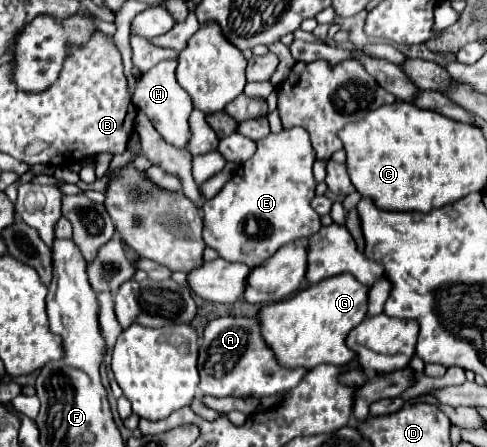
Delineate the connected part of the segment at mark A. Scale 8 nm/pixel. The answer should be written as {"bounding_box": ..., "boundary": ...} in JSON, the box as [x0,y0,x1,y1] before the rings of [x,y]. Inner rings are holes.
{"bounding_box":[199,318,307,398],"boundary":[[[215,318],[211,320],[201,338],[199,346],[199,390],[203,394],[223,398],[223,396],[237,396],[237,398],[265,398],[273,394],[283,394],[295,388],[301,378],[307,374],[303,368],[283,368],[277,364],[273,350],[261,336],[259,320],[257,318]]]}

